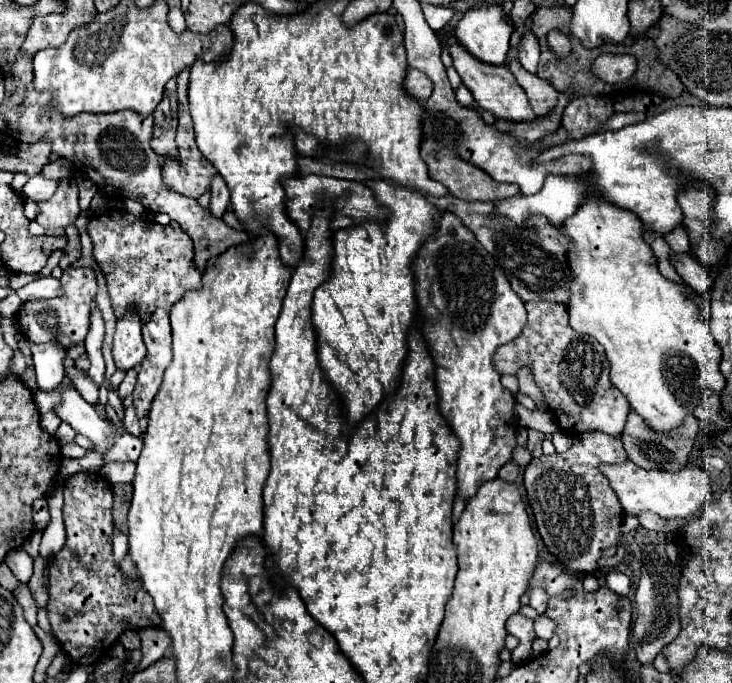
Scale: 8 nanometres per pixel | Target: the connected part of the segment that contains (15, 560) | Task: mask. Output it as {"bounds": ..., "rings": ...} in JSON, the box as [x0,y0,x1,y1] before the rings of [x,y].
{"bounds":[5,548,33,584],"rings":[[[23,548],[13,550],[11,554],[7,554],[5,564],[11,568],[11,572],[15,574],[15,578],[19,582],[23,582],[23,584],[29,582],[31,574],[33,574],[33,558]]]}

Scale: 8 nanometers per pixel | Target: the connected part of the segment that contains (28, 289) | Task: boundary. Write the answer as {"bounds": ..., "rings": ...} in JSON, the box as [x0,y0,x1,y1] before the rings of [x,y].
{"bounds":[17,276,61,300],"rings":[[[53,276],[37,278],[31,284],[17,290],[17,294],[19,294],[19,298],[27,298],[27,300],[55,298],[55,296],[61,294],[61,284]]]}

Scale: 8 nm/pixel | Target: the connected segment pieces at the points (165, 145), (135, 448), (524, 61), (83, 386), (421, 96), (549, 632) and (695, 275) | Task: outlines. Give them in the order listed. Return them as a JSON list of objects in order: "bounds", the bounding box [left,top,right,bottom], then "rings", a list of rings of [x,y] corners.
[{"bounds":[151,78,177,158],"rings":[[[171,78],[165,86],[163,100],[159,108],[155,108],[155,134],[151,140],[151,148],[155,154],[177,158],[177,144],[175,144],[175,130],[177,130],[177,94],[175,94],[177,78]]]},{"bounds":[103,430,143,463],"rings":[[[115,430],[115,444],[113,448],[103,456],[105,463],[115,462],[135,462],[139,458],[143,447],[143,440],[137,438],[137,436],[131,436],[127,434],[125,430]]]},{"bounds":[519,32,539,74],"rings":[[[531,32],[525,34],[523,42],[521,42],[521,48],[519,48],[519,62],[521,66],[535,74],[537,72],[537,64],[539,64],[539,44],[535,40],[535,36]]]},{"bounds":[67,368,97,404],"rings":[[[69,368],[67,370],[67,376],[75,382],[75,388],[77,388],[77,392],[89,402],[89,404],[95,404],[97,402],[97,386],[85,376],[85,372],[79,372],[79,370],[75,370],[75,368]]]},{"bounds":[405,68,433,100],"rings":[[[409,68],[407,76],[405,76],[405,90],[409,96],[413,96],[417,100],[427,100],[431,96],[433,82],[423,72]]]},{"bounds":[535,618,555,640],"rings":[[[537,618],[535,620],[535,634],[549,640],[553,636],[553,628],[555,628],[555,620],[551,618]]]},{"bounds":[671,254,713,294],"rings":[[[671,254],[671,264],[675,266],[677,274],[685,280],[685,284],[689,284],[701,294],[711,292],[713,278],[709,276],[709,272],[703,268],[701,262],[693,260],[689,254]]]}]

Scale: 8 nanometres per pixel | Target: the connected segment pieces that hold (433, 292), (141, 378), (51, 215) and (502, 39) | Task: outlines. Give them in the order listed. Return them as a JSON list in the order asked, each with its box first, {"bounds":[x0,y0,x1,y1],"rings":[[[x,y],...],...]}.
[{"bounds":[415,212,527,502],"rings":[[[445,212],[437,222],[437,232],[425,240],[415,262],[417,300],[421,310],[421,332],[429,344],[435,362],[435,388],[439,396],[439,412],[457,436],[461,450],[457,458],[457,494],[467,502],[477,494],[483,482],[495,480],[499,468],[511,460],[515,448],[515,396],[501,384],[501,374],[495,370],[493,354],[499,346],[515,340],[527,322],[523,300],[511,290],[509,280],[493,264],[489,252],[479,244],[475,234],[459,220]]]},{"bounds":[133,310,171,418],"rings":[[[157,310],[147,324],[143,324],[143,340],[147,346],[147,356],[141,362],[141,372],[137,376],[137,386],[133,392],[137,414],[143,418],[151,410],[151,402],[159,392],[163,382],[163,372],[171,364],[171,326],[169,312]]]},{"bounds":[35,178,79,230],"rings":[[[63,178],[57,192],[45,200],[39,202],[39,214],[35,218],[37,224],[41,224],[45,230],[51,228],[65,228],[75,224],[79,216],[79,190],[73,178]]]},{"bounds":[453,4,513,66],"rings":[[[481,4],[465,12],[453,28],[453,38],[477,60],[501,66],[507,58],[511,32],[513,26],[503,20],[499,4]]]}]

